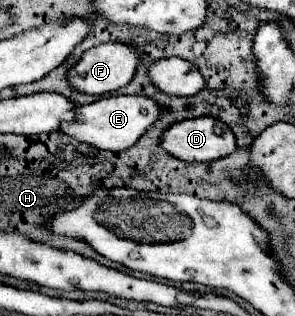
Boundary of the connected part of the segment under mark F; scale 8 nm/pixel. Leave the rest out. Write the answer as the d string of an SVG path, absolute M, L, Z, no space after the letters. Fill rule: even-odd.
M103 43L103 45L97 45L97 47L93 47L93 49L89 49L81 55L81 59L67 71L67 83L71 85L73 91L87 93L87 95L113 93L133 79L137 63L139 61L137 61L135 51L129 49L127 45L123 45L123 43Z

